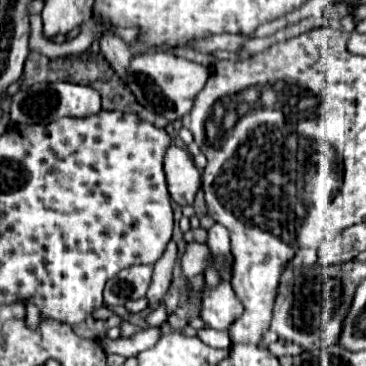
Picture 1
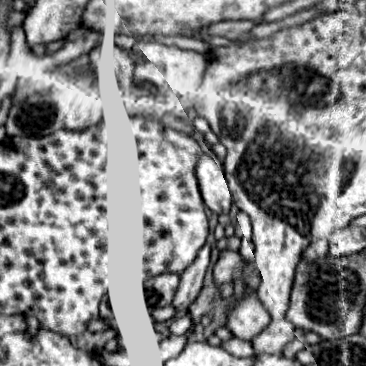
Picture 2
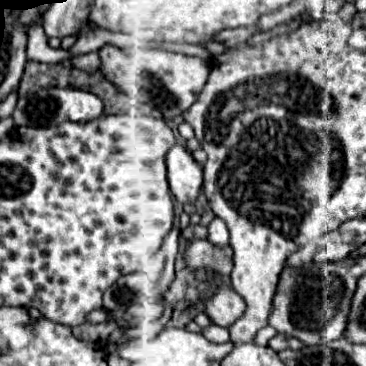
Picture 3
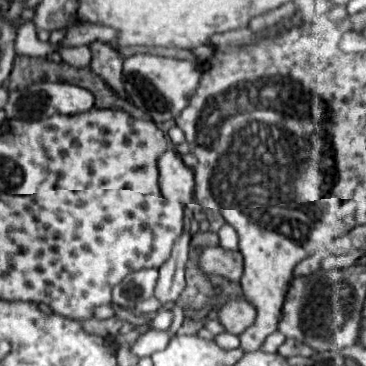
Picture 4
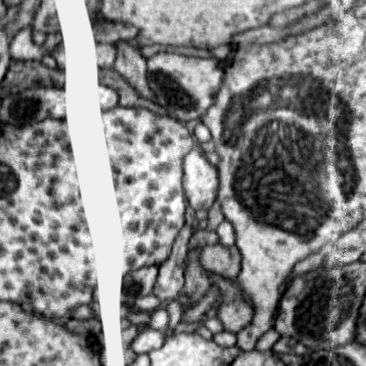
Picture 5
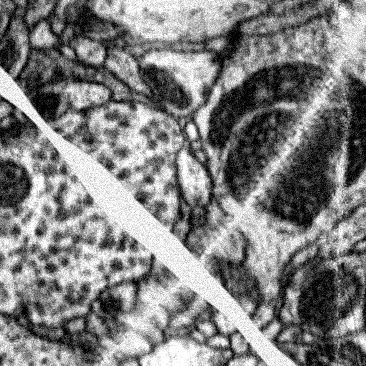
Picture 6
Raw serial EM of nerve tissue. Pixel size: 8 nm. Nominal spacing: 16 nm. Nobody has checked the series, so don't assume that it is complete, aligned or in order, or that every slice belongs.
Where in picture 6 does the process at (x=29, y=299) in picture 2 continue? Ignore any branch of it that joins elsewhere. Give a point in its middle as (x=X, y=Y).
(x=42, y=224)

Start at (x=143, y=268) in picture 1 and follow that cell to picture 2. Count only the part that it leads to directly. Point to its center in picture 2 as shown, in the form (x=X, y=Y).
(x=156, y=292)

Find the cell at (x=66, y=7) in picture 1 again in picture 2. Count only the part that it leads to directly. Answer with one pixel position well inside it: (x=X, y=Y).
(x=61, y=1)

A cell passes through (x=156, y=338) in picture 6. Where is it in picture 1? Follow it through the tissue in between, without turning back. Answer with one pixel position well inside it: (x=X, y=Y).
(x=157, y=318)

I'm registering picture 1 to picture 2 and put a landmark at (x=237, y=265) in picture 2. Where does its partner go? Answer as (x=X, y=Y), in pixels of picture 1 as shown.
(x=206, y=257)

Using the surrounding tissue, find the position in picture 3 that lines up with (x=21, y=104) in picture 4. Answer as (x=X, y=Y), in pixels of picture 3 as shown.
(x=31, y=110)

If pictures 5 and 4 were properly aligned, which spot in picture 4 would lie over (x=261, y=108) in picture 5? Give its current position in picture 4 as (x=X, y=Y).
(x=239, y=109)

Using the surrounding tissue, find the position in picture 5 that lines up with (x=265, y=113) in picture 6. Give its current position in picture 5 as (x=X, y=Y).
(x=269, y=118)

